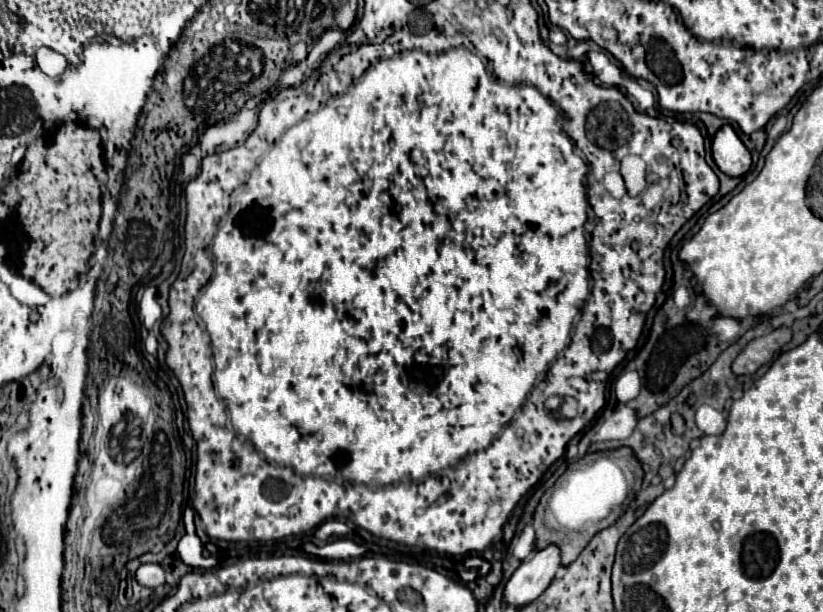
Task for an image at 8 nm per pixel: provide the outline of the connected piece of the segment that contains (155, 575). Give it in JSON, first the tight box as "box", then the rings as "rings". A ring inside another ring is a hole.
{"box":[136,564,164,588],"rings":[[[142,564],[136,570],[136,580],[146,588],[156,588],[164,584],[164,570],[160,564]]]}

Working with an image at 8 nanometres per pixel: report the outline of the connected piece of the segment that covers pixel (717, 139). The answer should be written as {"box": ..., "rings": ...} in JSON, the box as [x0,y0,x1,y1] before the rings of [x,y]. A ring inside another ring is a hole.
{"box":[712,124,752,176],"rings":[[[724,124],[712,138],[712,158],[716,162],[716,166],[728,174],[728,176],[742,176],[744,172],[748,172],[752,158],[750,152],[746,150],[746,146],[742,144],[742,140],[738,138],[736,130],[730,124]]]}

